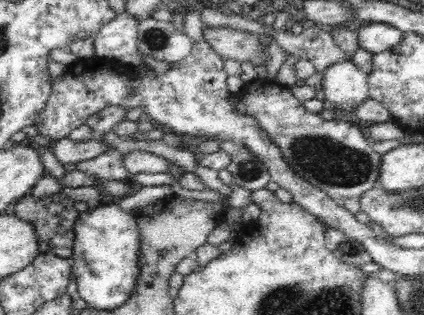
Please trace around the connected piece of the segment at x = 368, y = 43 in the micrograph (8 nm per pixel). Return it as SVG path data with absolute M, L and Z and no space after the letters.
M370 23L355 28L359 46L370 54L380 54L386 49L396 46L402 40L403 32L384 23Z

